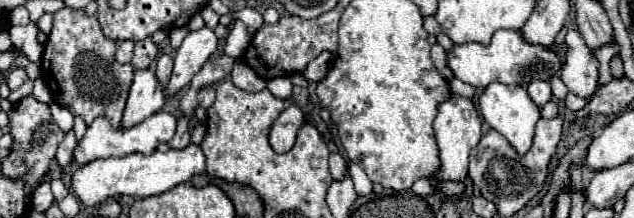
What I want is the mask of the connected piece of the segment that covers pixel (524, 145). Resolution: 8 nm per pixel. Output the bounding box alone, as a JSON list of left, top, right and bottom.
[479,82,541,154]

